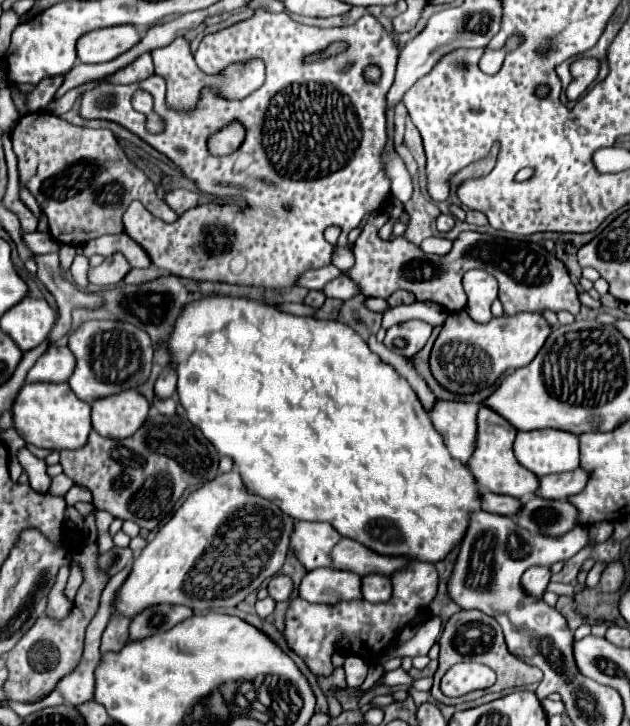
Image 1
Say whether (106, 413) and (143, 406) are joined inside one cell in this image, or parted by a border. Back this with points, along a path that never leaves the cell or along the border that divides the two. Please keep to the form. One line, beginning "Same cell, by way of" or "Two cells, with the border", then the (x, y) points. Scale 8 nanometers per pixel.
Same cell, by way of (119, 404)

